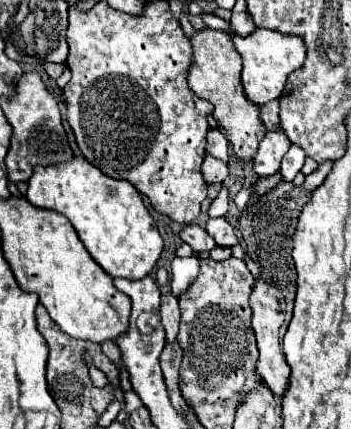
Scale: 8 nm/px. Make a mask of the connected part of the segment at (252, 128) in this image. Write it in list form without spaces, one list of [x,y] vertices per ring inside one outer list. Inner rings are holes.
[[[206,28],[202,32],[196,32],[190,42],[194,48],[194,60],[188,76],[190,88],[200,98],[206,98],[214,104],[214,118],[218,120],[220,130],[228,138],[234,154],[242,160],[252,160],[254,152],[258,152],[262,136],[266,136],[266,126],[260,120],[260,106],[246,100],[246,92],[240,80],[240,56],[234,50],[230,36],[226,32]]]

